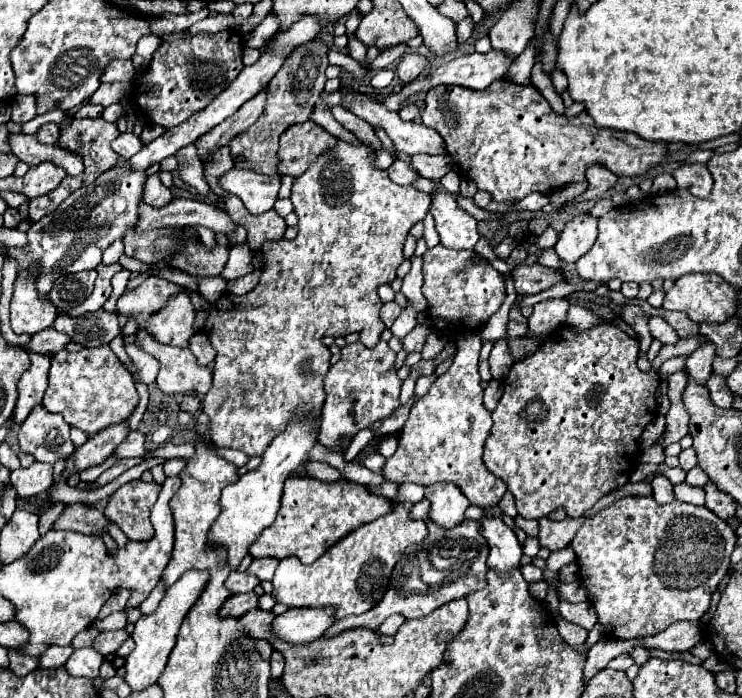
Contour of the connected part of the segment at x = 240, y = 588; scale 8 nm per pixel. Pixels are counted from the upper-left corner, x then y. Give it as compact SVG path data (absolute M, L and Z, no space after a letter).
M232 573L230 577L228 577L228 589L232 591L232 593L248 593L248 591L252 591L256 585L260 583L260 579L258 577L252 577L250 573Z

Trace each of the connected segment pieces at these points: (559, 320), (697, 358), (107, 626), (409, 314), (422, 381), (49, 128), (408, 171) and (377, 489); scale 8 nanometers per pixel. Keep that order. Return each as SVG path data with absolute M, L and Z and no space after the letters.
M548 299L534 305L534 313L530 317L528 335L546 335L558 329L558 325L566 323L570 303L566 299Z
M706 341L706 345L702 345L696 353L692 353L688 357L686 363L686 371L688 375L698 383L698 385L706 385L710 373L712 373L712 359L714 359L714 345L710 341Z
M116 611L110 613L104 621L96 621L94 627L98 631L112 631L112 629L124 629L126 623L128 623L126 613L124 611Z
M408 303L406 305L406 309L402 309L402 313L400 313L400 317L394 321L394 325L390 327L390 331L392 331L392 335L394 337L400 337L400 339L404 339L414 327L416 327L416 309L412 307L412 303Z
M432 373L432 375L428 375L428 377L418 377L418 381L416 381L416 391L414 391L414 397L418 399L420 395L424 395L428 389L430 389L430 385L434 383L438 379L438 375L436 373Z
M46 123L40 127L36 137L40 143L56 143L56 133L58 133L58 127L54 123Z
M396 159L392 163L392 169L388 169L388 175L398 185L412 185L418 179L418 173L402 159Z
M384 481L382 485L366 485L366 489L374 495L380 495L380 497L386 497L386 499L394 499L396 493L398 493L398 483L392 483L392 481Z

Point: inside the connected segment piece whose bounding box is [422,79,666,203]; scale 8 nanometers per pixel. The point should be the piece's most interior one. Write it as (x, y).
(506, 137)

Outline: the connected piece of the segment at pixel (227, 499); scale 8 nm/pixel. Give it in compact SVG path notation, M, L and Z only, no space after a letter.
M294 417L288 429L268 445L268 449L262 455L262 465L256 471L248 471L236 483L230 483L222 491L220 497L222 513L210 529L210 541L214 545L224 545L228 549L228 565L232 571L236 571L240 561L248 555L250 543L256 541L256 537L276 519L284 481L294 475L294 469L298 465L306 463L308 451L318 443L316 441L318 427L320 427L318 417L316 419Z

